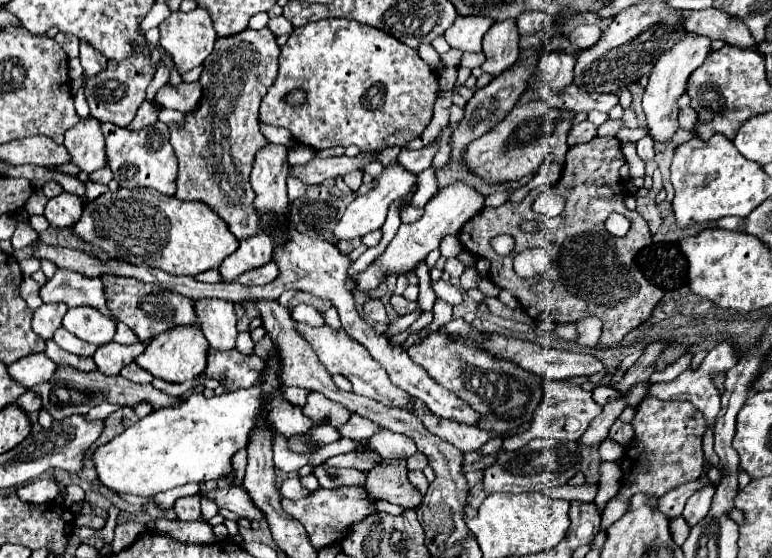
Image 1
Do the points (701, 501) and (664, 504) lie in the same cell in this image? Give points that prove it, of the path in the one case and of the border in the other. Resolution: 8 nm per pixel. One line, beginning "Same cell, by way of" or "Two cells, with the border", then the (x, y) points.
Two cells, with the border (682, 516), (683, 509), (685, 508), (687, 501), (699, 489), (702, 489), (707, 485), (715, 485)

